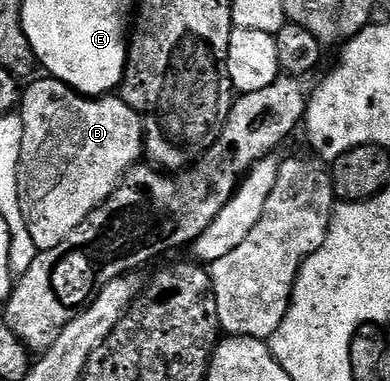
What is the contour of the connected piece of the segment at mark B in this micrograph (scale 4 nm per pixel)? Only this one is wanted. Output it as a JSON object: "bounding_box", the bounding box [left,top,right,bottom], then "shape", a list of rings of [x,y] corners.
{"bounding_box":[18,78,144,252],"shape":[[[34,78],[20,96],[20,115],[24,122],[24,142],[18,163],[18,197],[28,234],[39,252],[60,246],[88,214],[92,214],[118,189],[123,176],[139,163],[144,148],[142,120],[117,95],[87,98],[53,78]]]}

